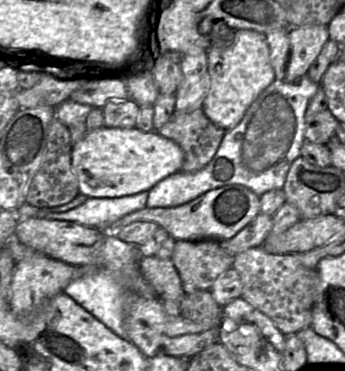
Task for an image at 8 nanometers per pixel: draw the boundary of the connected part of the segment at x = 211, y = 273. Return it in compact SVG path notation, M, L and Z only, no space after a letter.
M176 240L172 261L185 294L210 290L215 281L233 267L234 256L225 249L225 242Z

